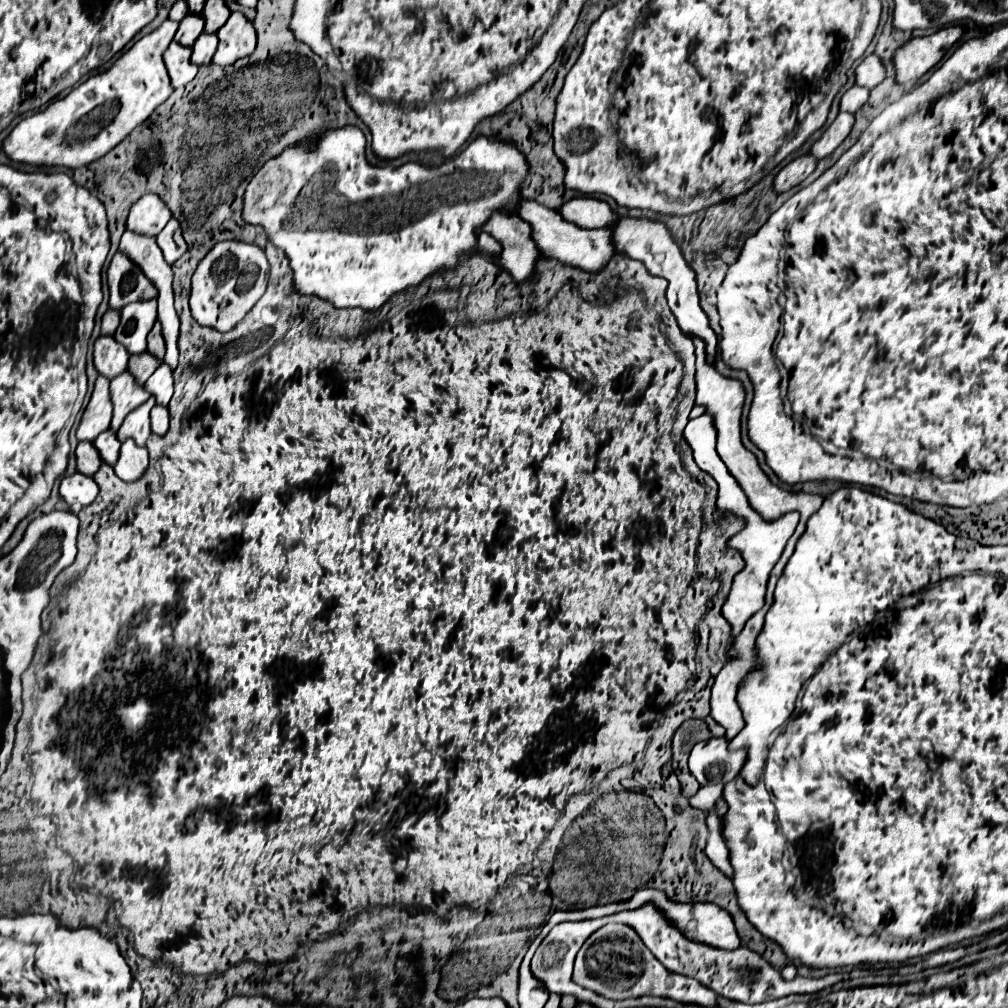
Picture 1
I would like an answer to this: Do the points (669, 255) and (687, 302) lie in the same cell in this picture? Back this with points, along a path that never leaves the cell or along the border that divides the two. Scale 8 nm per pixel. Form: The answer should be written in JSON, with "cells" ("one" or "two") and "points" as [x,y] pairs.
{"cells":"one","points":[[684,291]]}

